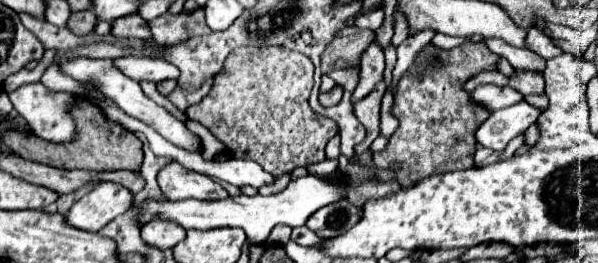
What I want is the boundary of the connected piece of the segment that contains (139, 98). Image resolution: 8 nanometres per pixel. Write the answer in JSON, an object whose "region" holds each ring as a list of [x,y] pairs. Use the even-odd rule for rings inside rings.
{"region":[[[77,58],[77,60],[61,60],[59,64],[61,64],[63,72],[69,74],[71,78],[75,78],[77,82],[93,82],[95,88],[99,88],[105,96],[109,96],[111,100],[115,100],[129,116],[133,116],[133,118],[137,118],[137,120],[149,124],[151,128],[155,128],[167,142],[171,142],[171,144],[175,144],[175,146],[179,146],[179,148],[183,148],[183,150],[187,150],[187,152],[201,152],[201,140],[199,140],[199,136],[195,136],[195,134],[185,126],[183,120],[177,120],[177,118],[171,116],[165,108],[161,108],[161,106],[157,106],[153,100],[149,100],[149,98],[143,94],[141,86],[139,86],[135,80],[127,78],[127,76],[121,74],[117,68],[113,68],[111,60]]]}

